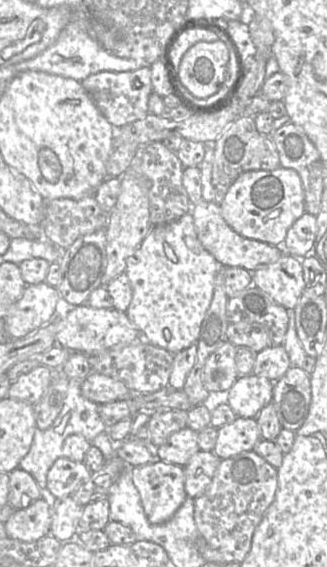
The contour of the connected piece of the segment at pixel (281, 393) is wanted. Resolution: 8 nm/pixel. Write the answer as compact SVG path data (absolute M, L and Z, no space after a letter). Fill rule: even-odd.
M291 365L273 384L272 404L282 428L296 432L306 419L310 402L310 375Z

